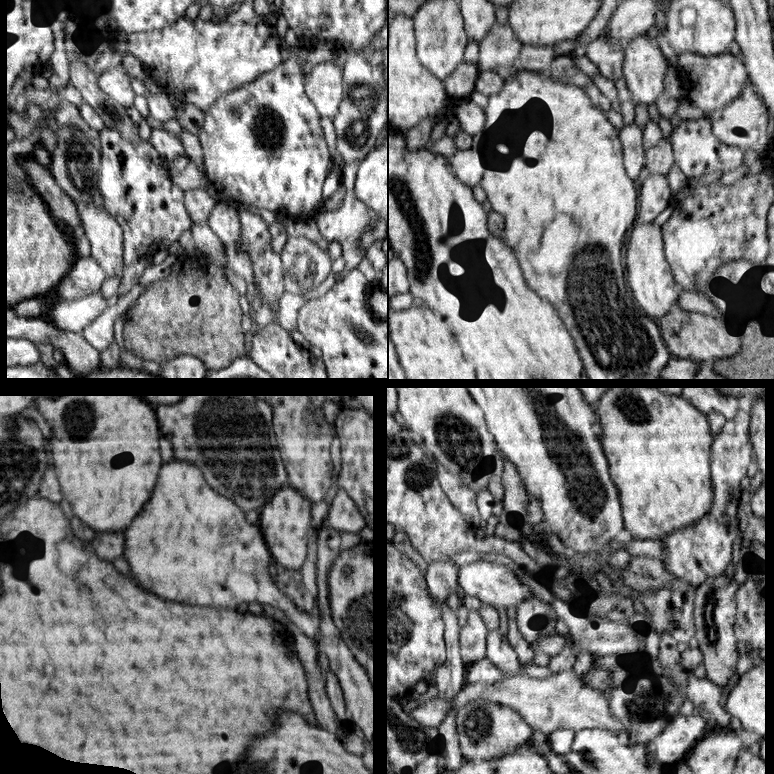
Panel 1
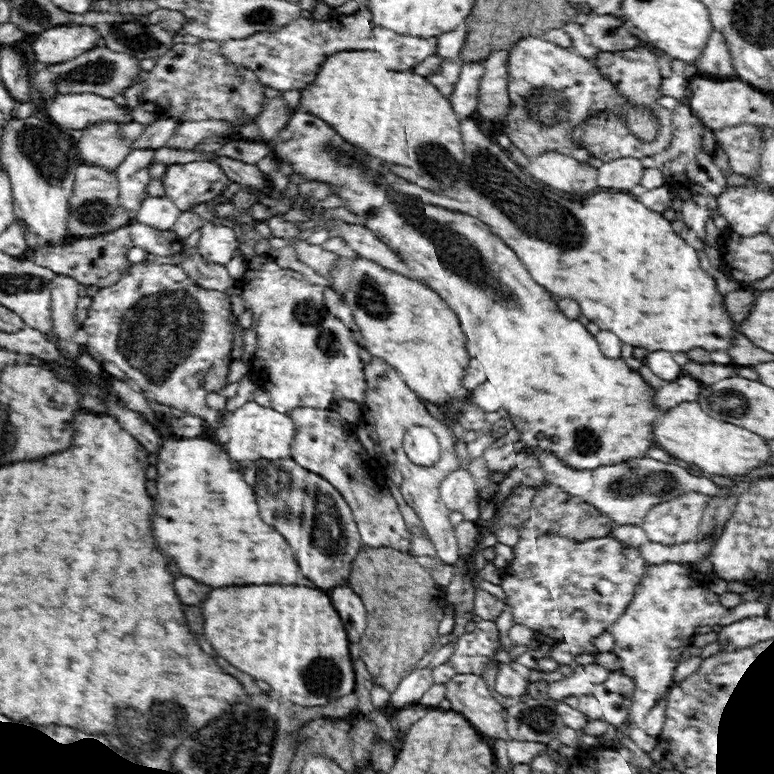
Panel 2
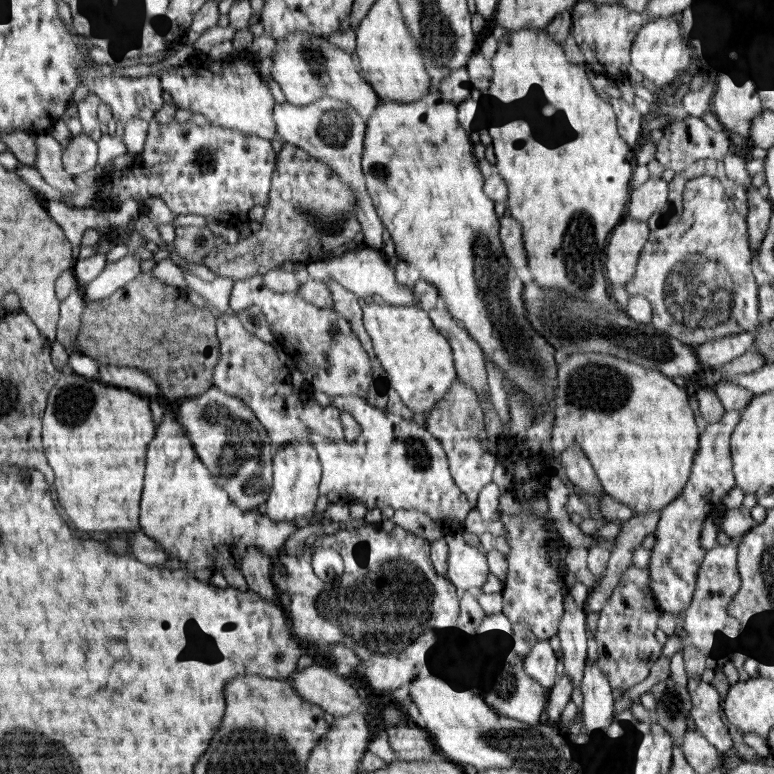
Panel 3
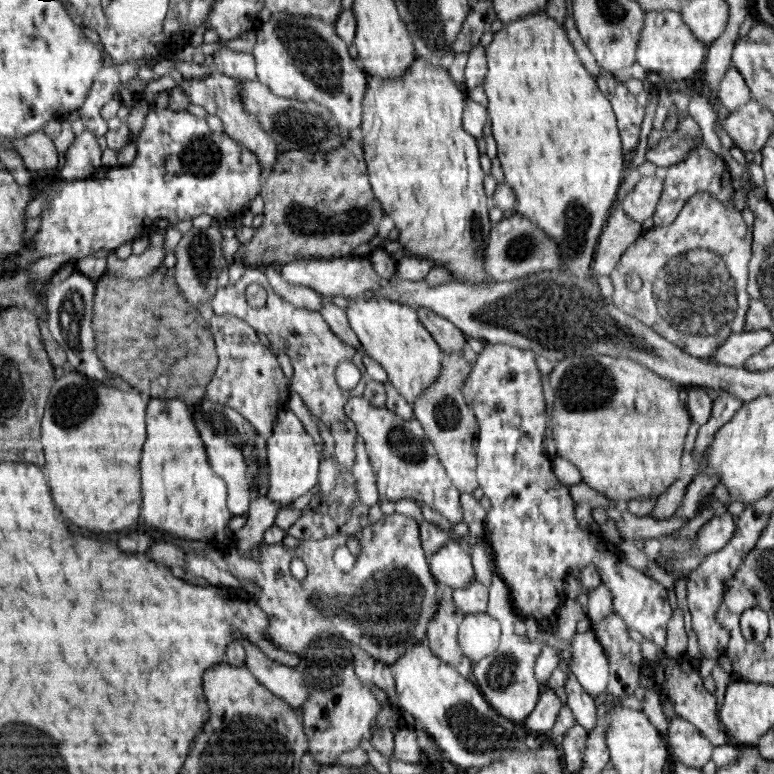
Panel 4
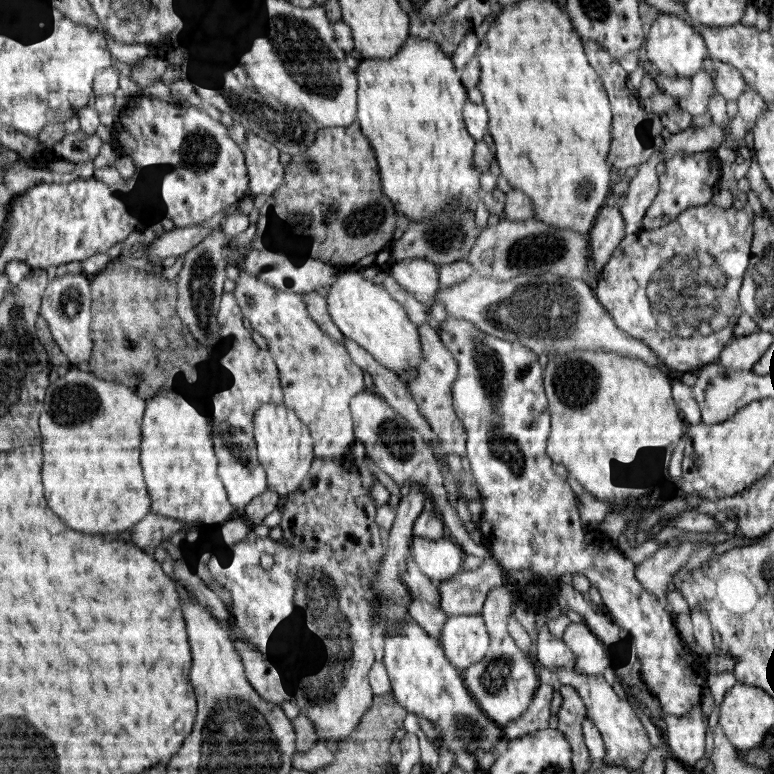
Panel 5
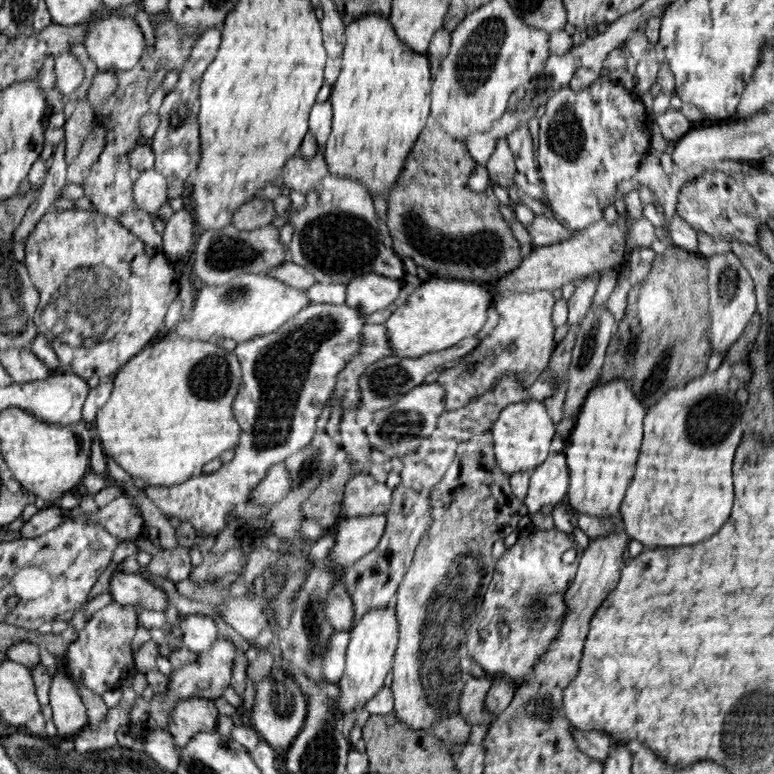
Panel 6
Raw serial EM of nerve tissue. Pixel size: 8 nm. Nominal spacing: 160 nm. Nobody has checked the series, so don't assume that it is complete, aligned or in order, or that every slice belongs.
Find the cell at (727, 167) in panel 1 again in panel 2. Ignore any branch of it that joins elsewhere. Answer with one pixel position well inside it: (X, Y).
(683, 160)

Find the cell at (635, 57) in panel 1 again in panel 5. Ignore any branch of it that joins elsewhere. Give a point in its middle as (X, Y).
(677, 50)

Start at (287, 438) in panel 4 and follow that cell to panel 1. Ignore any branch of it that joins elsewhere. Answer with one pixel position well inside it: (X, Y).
(286, 519)

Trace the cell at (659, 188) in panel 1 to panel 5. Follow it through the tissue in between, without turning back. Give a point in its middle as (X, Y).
(644, 188)

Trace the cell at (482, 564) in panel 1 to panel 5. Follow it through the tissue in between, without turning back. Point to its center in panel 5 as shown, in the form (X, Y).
(443, 560)

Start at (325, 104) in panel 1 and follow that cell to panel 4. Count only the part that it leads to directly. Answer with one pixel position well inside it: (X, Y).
(299, 57)

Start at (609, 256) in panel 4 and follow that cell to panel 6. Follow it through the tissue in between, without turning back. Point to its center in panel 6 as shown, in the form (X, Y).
(177, 239)

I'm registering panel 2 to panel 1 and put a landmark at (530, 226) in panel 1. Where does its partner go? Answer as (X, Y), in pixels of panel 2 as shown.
(574, 280)

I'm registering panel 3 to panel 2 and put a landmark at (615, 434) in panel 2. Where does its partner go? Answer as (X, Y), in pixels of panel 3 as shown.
(396, 158)

